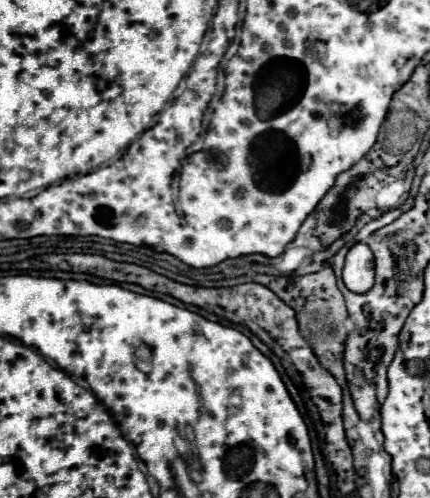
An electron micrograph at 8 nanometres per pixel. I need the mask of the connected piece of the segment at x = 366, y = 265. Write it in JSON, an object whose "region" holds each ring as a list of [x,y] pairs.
{"region":[[[354,243],[348,249],[342,279],[354,293],[366,293],[374,285],[374,255],[366,243]]]}

